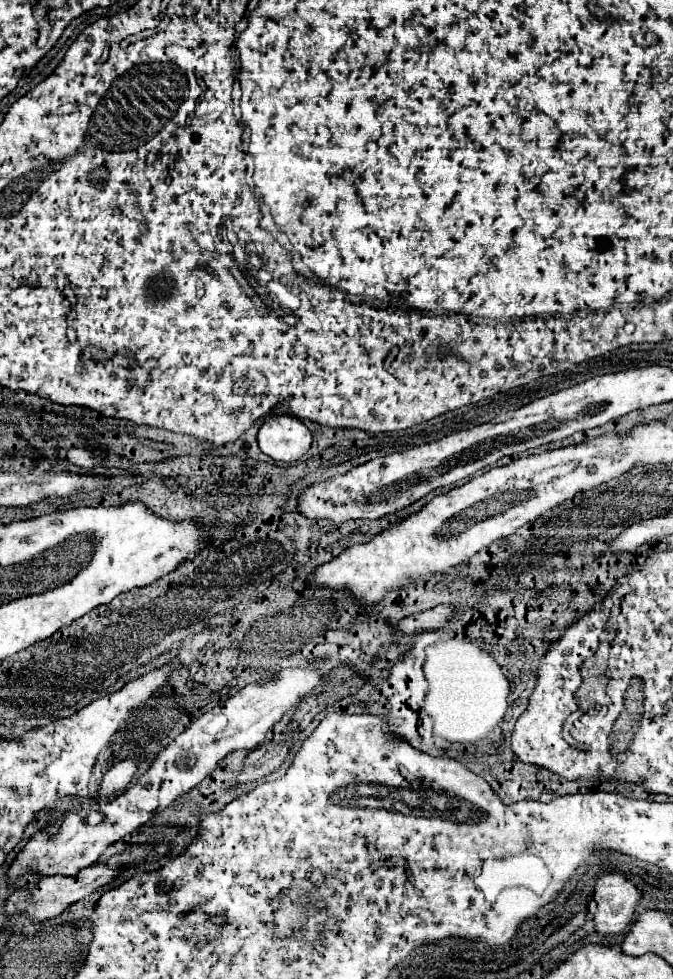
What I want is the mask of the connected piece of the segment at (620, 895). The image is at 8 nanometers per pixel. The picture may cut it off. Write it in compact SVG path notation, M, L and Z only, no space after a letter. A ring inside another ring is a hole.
M604 873L594 887L598 911L594 915L596 931L602 935L620 935L630 929L640 891L620 873Z

